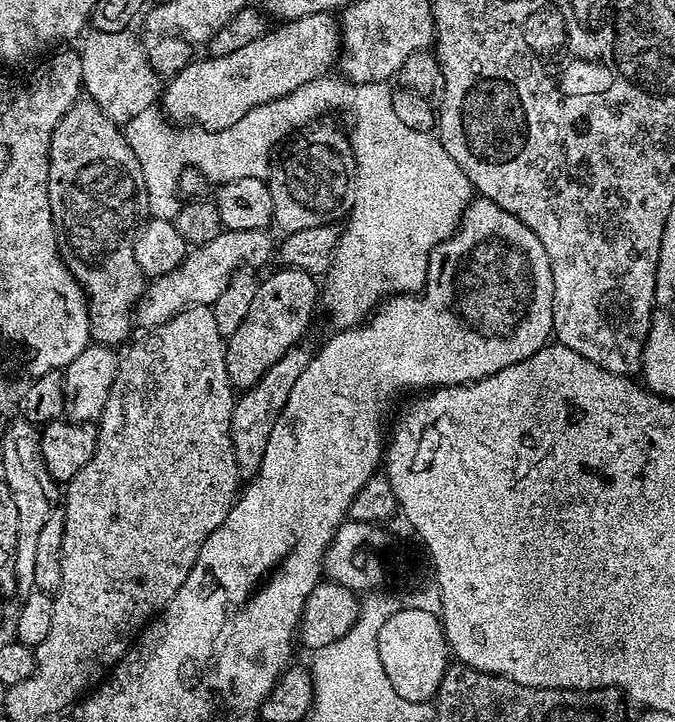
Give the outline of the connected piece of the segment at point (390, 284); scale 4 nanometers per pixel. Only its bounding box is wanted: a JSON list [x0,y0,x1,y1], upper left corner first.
[122,74,470,329]

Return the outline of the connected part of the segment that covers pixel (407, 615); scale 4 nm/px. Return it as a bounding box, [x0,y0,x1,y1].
[376,606,450,703]

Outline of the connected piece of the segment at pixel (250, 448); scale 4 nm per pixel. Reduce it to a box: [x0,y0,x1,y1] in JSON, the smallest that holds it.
[230,342,313,478]

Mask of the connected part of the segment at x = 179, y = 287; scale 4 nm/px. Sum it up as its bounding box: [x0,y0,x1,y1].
[134,228,274,330]

